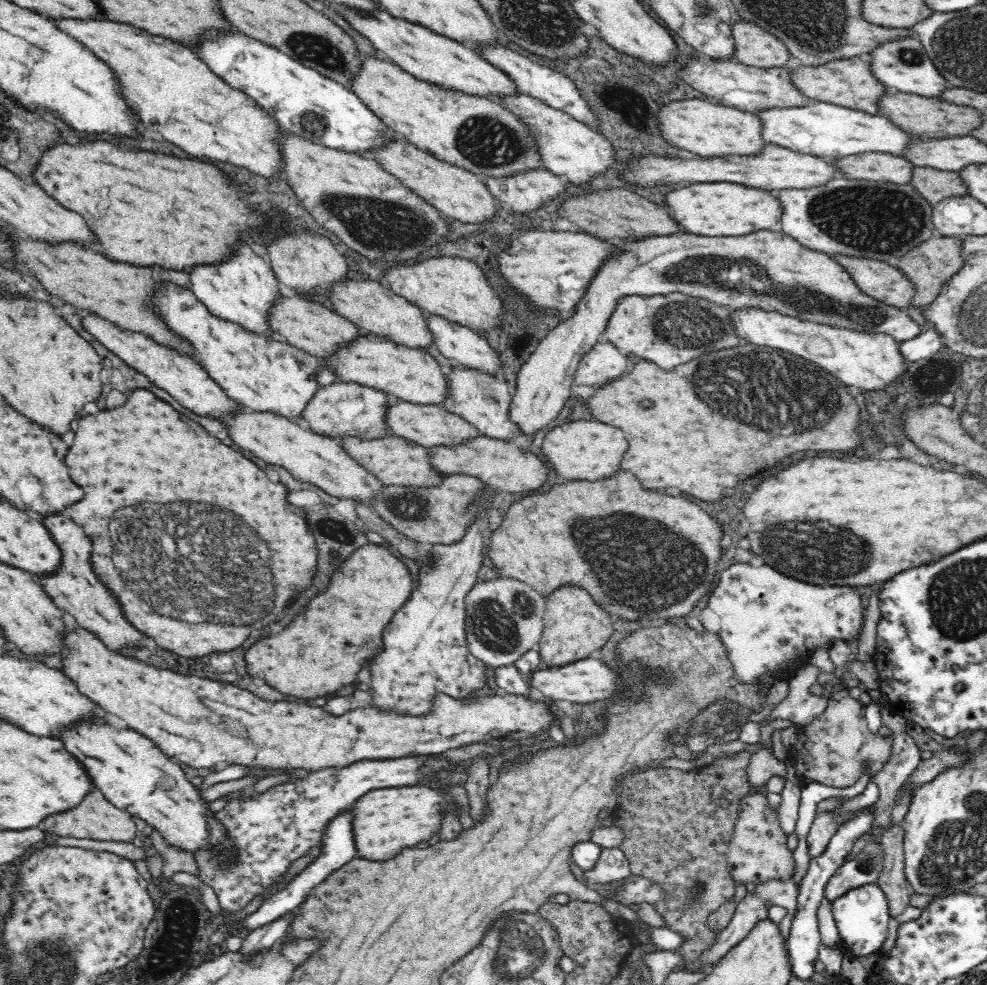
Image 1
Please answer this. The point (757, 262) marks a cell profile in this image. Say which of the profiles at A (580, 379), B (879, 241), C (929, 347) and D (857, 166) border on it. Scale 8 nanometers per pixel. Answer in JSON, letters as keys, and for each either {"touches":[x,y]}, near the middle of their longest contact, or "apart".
{"A":{"touches":[580,358]},"B":{"touches":[805,246]},"C":{"touches":[910,338]},"D":"apart"}

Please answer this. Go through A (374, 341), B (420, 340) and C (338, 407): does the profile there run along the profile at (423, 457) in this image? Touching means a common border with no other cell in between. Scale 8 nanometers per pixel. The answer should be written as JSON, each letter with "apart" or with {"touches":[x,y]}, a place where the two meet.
{"A":"apart","B":"apart","C":{"touches":[367,438]}}

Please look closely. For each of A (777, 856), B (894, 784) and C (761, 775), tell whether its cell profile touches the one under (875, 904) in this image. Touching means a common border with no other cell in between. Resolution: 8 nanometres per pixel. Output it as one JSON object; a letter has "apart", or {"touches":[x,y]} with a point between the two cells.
{"A":"apart","B":"apart","C":"apart"}

